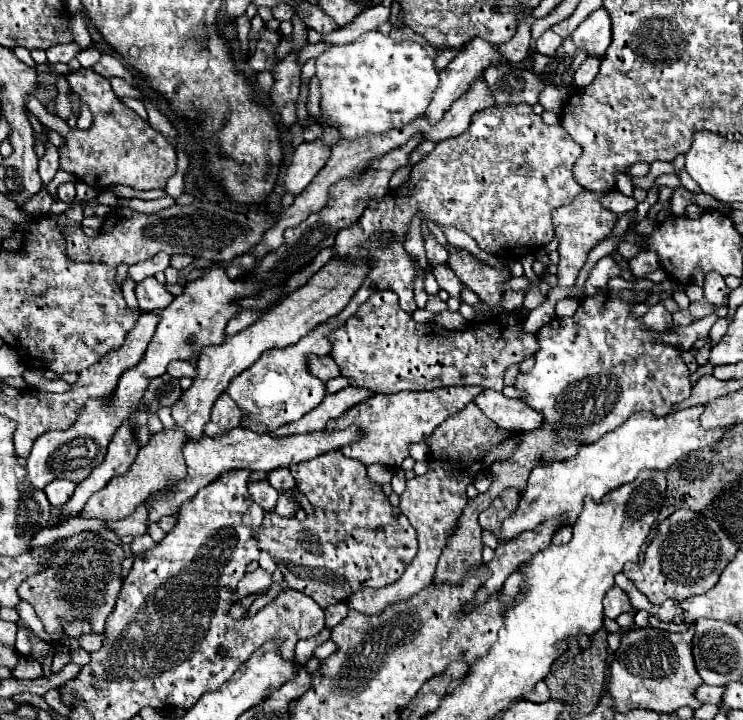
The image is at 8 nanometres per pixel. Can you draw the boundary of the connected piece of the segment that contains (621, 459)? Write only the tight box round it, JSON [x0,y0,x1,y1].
[502,406,724,540]

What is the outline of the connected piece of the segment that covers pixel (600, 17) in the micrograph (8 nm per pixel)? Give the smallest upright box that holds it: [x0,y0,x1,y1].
[570,8,612,58]

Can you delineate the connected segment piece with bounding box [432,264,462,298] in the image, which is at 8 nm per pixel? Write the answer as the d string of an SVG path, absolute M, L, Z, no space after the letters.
M446 264L436 266L436 268L432 268L432 274L436 276L436 282L440 284L442 290L446 290L452 298L460 298L462 284L460 284L460 280L456 278L456 274L450 270L450 266L446 266Z

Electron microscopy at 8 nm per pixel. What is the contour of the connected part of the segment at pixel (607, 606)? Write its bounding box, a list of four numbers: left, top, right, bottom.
[604,586,632,618]

